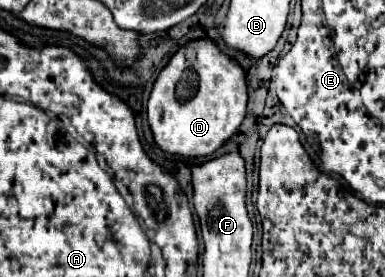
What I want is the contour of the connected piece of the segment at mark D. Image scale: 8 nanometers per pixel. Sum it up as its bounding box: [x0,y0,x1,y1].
[147,39,245,159]

